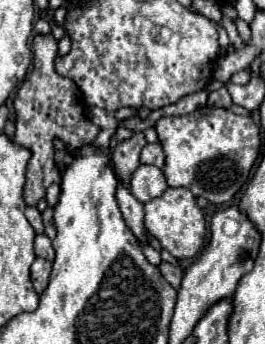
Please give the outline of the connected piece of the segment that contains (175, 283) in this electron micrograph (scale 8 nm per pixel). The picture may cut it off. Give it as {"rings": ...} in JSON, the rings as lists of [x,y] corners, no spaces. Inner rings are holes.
{"rings":[[[160,262],[160,264],[158,264],[158,270],[160,270],[160,274],[164,276],[164,280],[166,280],[174,290],[180,288],[180,282],[182,282],[182,270],[180,270],[176,264]]]}

